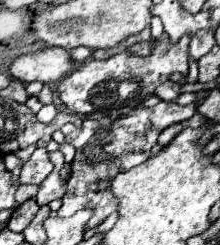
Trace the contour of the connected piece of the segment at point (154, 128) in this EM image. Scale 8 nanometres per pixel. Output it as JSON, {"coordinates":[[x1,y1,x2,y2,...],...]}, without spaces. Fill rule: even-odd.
{"coordinates":[[161,101,159,105,151,109,135,109,133,115,123,117,123,119,109,119,109,117,85,119,81,127,67,123,61,131,65,135,65,141,77,147,77,155,71,163,71,177,67,179,67,193,63,197,63,205,57,213,61,217,69,217,83,207,91,207,95,213,87,229,103,223,105,217,117,211,117,205,119,205,117,197,109,191,109,185,115,179,115,175,121,171,129,171,131,167,137,167,143,161,147,161,151,157,149,151,157,143,159,133,173,123,189,119,193,113,195,113,195,105,181,107,177,103],[97,135,101,137,97,139]]}

